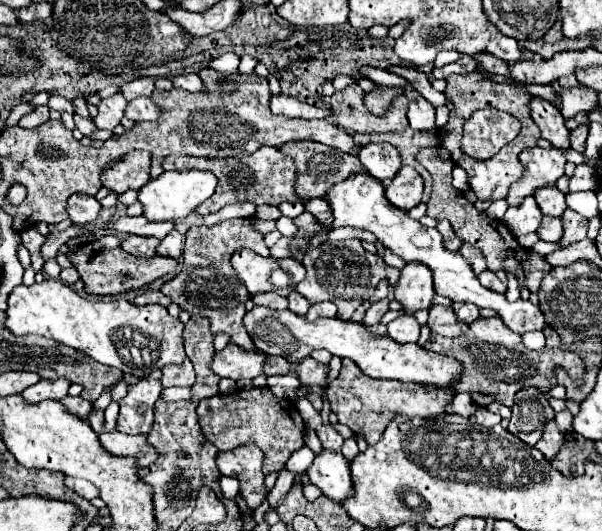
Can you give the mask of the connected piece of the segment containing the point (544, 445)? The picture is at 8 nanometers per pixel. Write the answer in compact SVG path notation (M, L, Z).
M551 420L551 422L545 426L545 434L543 434L541 440L535 444L535 448L537 448L539 452L543 452L543 456L545 456L547 460L553 460L553 456L561 450L561 446L563 446L563 434L559 432L557 424Z

